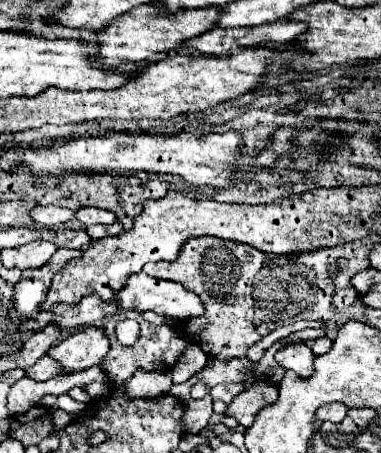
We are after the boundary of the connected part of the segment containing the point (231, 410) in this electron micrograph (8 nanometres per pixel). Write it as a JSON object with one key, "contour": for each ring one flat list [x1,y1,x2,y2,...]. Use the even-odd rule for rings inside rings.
{"contour":[[257,382,235,396,235,400,227,408,227,414,235,416,241,426,249,428,257,412,263,406,273,404,275,398,277,398,277,386,269,386,269,382]]}

